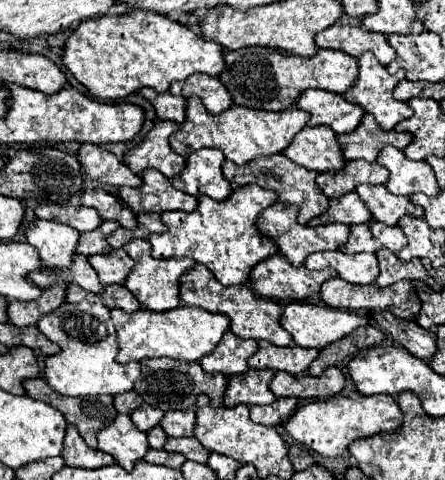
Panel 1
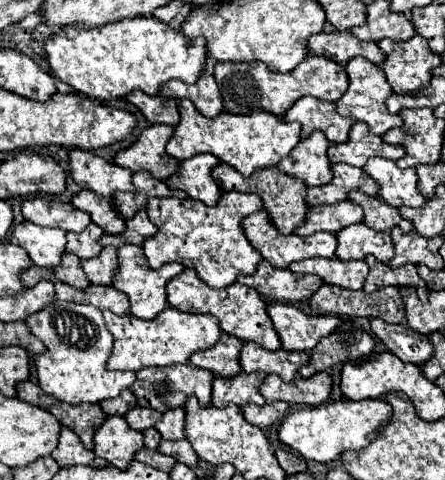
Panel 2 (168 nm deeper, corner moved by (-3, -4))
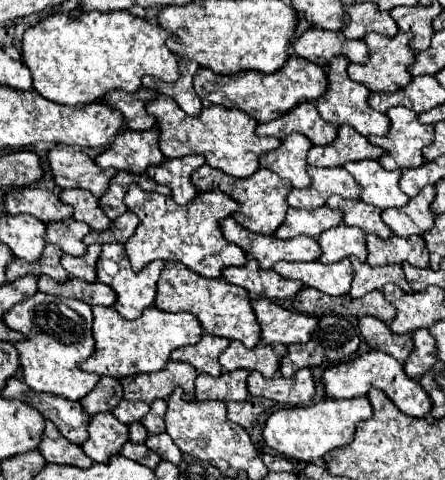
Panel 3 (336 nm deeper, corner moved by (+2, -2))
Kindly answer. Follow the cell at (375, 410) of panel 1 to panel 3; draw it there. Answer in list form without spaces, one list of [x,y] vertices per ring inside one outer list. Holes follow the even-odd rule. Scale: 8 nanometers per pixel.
[[[354,397],[354,399],[324,399],[320,403],[308,405],[308,407],[284,407],[274,411],[266,419],[266,427],[262,431],[264,443],[272,447],[276,453],[294,459],[310,463],[314,459],[324,457],[328,451],[348,445],[354,439],[356,423],[370,419],[372,405],[366,397]]]

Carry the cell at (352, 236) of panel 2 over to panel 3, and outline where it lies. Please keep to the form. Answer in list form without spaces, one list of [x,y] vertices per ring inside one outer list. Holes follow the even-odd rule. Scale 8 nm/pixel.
[[[338,225],[328,231],[324,231],[316,241],[322,247],[322,255],[318,261],[322,263],[336,263],[340,259],[346,259],[354,255],[358,261],[366,261],[366,245],[364,245],[364,233],[358,227]]]

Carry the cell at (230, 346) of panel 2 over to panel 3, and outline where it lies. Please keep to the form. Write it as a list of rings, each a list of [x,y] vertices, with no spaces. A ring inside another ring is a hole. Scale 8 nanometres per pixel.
[[[204,333],[196,345],[174,349],[170,353],[170,359],[192,363],[192,367],[196,367],[198,373],[204,371],[212,377],[218,377],[222,373],[222,367],[218,363],[218,355],[228,347],[228,343],[230,341],[224,337],[214,337],[214,335]]]

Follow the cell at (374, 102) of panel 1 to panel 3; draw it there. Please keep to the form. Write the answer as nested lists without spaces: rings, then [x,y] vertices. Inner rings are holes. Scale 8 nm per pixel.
[[[338,55],[330,61],[330,65],[328,65],[328,89],[320,99],[316,99],[316,107],[320,111],[320,117],[328,123],[334,123],[334,125],[350,125],[358,133],[362,133],[364,137],[368,137],[368,135],[386,135],[386,131],[390,127],[388,117],[384,113],[372,111],[368,107],[366,99],[368,99],[370,91],[362,83],[352,81],[346,73],[346,67],[348,67],[348,59],[344,55]]]

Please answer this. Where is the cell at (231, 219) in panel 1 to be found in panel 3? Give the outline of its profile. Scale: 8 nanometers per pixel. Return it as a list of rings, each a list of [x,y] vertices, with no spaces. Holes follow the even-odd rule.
[[[130,187],[126,193],[126,207],[140,219],[134,235],[124,243],[134,271],[144,269],[154,259],[174,259],[184,263],[190,271],[214,279],[222,275],[224,267],[246,263],[246,253],[222,237],[220,221],[238,209],[238,203],[226,197],[222,191],[202,191],[194,197],[192,203],[178,205],[172,197],[154,191],[142,191],[140,187]]]

